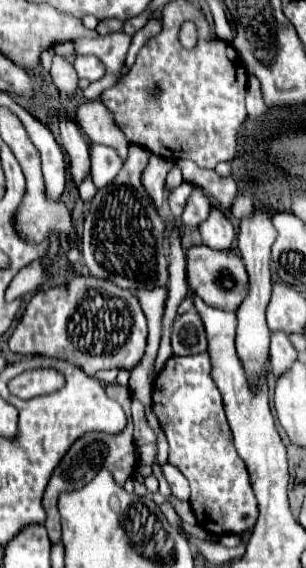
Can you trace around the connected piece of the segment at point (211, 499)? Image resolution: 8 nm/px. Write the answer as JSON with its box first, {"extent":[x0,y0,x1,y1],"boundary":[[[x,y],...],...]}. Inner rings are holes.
{"extent":[152,353,258,535],"boundary":[[[198,353],[198,355],[190,355],[190,357],[170,357],[154,383],[152,411],[158,417],[160,427],[164,429],[168,445],[170,445],[168,463],[174,465],[190,481],[190,489],[192,489],[190,505],[198,519],[198,525],[214,535],[244,533],[246,529],[252,529],[256,525],[258,501],[252,493],[246,465],[234,449],[232,431],[228,427],[222,397],[210,377],[210,369],[212,369],[212,365],[210,365],[208,353]]]}

